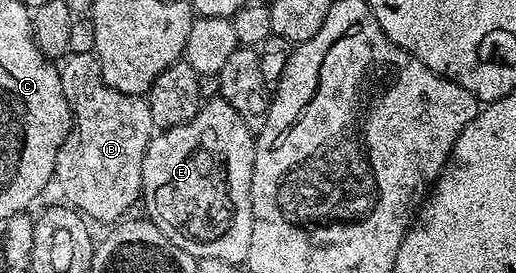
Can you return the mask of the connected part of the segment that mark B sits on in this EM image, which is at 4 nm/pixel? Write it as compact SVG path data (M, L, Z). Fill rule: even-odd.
M68 53L62 59L59 75L65 100L69 100L71 109L71 135L57 152L54 185L56 187L59 185L59 190L63 193L62 201L88 219L96 218L99 222L107 222L106 224L118 223L128 213L126 210L134 202L140 201L143 193L141 168L145 160L145 152L156 133L153 112L149 112L146 97L117 92L117 88L105 84L99 60L94 53L85 55Z

